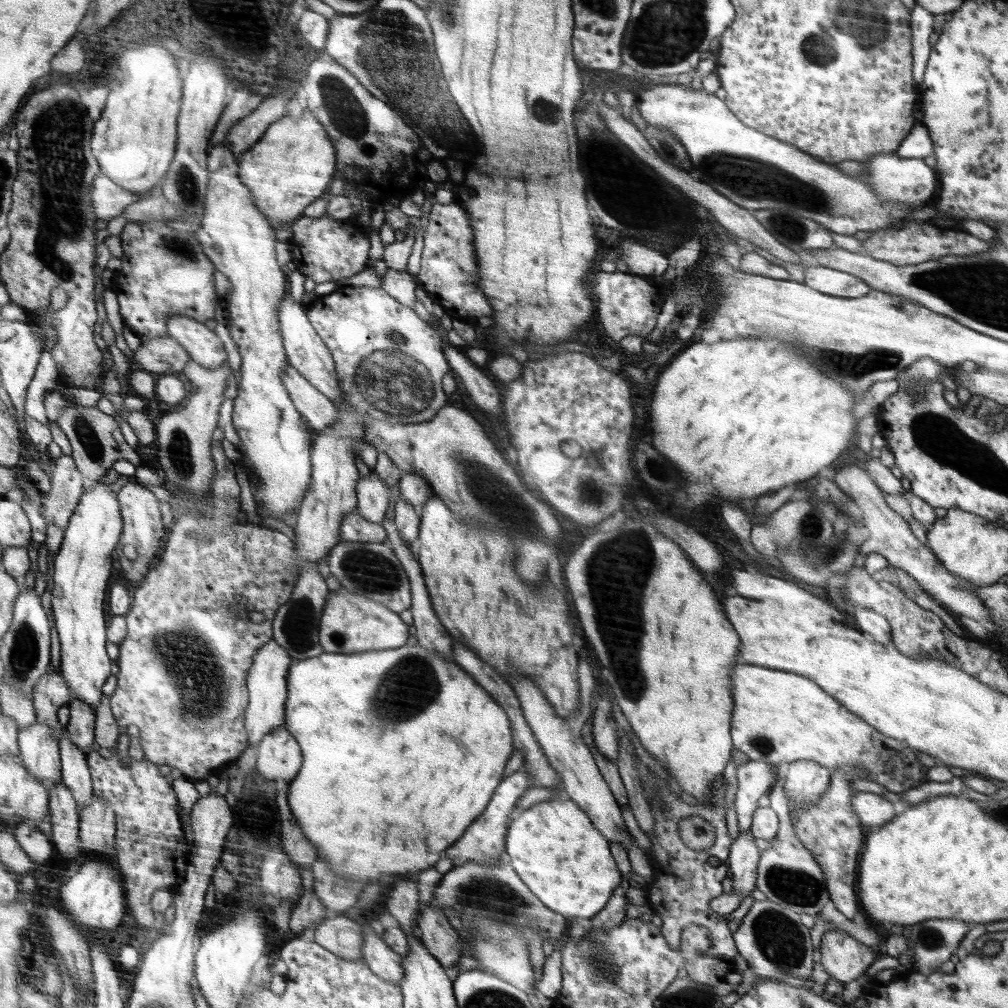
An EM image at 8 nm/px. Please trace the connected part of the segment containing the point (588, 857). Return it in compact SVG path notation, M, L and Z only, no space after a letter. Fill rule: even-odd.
M560 796L527 808L509 826L505 852L526 886L550 906L550 910L568 916L584 918L598 914L612 890L620 884L620 868L610 856L608 842L572 799ZM518 866L518 868L516 868ZM560 866L564 872L560 872Z

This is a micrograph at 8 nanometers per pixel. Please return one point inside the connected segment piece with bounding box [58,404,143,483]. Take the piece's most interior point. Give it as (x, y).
(98, 443)

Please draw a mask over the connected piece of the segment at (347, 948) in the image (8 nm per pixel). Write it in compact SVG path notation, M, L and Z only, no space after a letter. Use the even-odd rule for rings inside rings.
M329 915L315 928L314 941L320 943L326 950L332 951L334 955L340 956L342 959L352 961L364 961L361 956L363 944L362 931L363 926L357 924L356 921L350 920L342 915Z

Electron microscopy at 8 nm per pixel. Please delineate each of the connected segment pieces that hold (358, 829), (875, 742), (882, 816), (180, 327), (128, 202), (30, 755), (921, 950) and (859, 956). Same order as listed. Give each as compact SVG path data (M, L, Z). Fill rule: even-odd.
M401 646L397 649L362 652L362 654L324 653L320 656L306 658L290 664L288 676L287 702L285 703L285 726L289 733L301 745L304 764L292 781L289 782L288 806L302 833L314 848L317 857L324 857L333 867L333 872L347 882L358 882L366 887L367 883L380 883L380 874L406 874L426 870L434 866L436 860L444 858L444 850L458 840L470 822L485 812L490 798L496 792L504 776L504 766L512 756L513 727L508 712L500 703L479 684L469 672L458 663L442 657L440 653L432 653L425 646Z
M740 664L731 673L732 693L734 693L734 718L730 722L730 734L734 746L742 755L752 760L762 760L775 767L786 766L802 759L814 760L831 770L860 772L862 779L884 786L885 790L903 793L910 788L918 788L924 780L922 764L906 741L892 738L877 727L870 726L865 719L858 717L843 703L826 693L810 678L784 670L771 670L769 667Z
M855 791L853 808L868 828L886 825L896 815L890 801L872 792Z
M188 315L170 317L170 335L177 338L192 354L192 359L204 367L218 369L228 361L222 338L210 330L204 321Z
M101 176L94 182L93 201L98 218L110 221L114 217L124 215L125 211L147 194L128 190L113 180L110 176Z
M37 720L21 730L19 743L25 765L46 784L48 790L52 790L63 779L61 738L56 734L56 728Z
M932 918L930 922L918 922L910 928L910 953L915 958L914 970L930 974L940 968L942 962L950 960L970 926L962 920Z
M842 929L824 934L821 953L821 963L830 978L844 984L858 978L876 960L875 952Z

